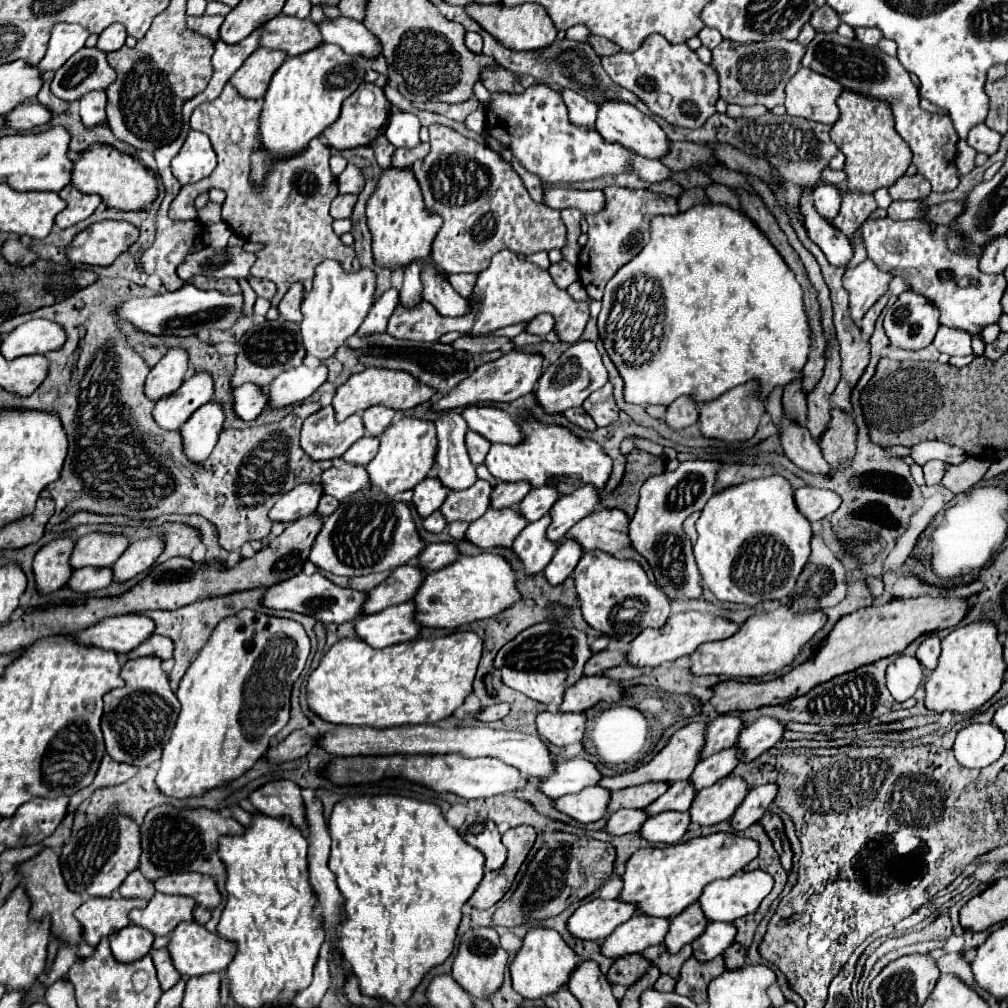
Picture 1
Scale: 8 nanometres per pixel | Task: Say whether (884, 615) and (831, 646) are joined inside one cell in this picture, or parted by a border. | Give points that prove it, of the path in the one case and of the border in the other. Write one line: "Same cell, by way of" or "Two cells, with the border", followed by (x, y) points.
Same cell, by way of (875, 618), (836, 646)

